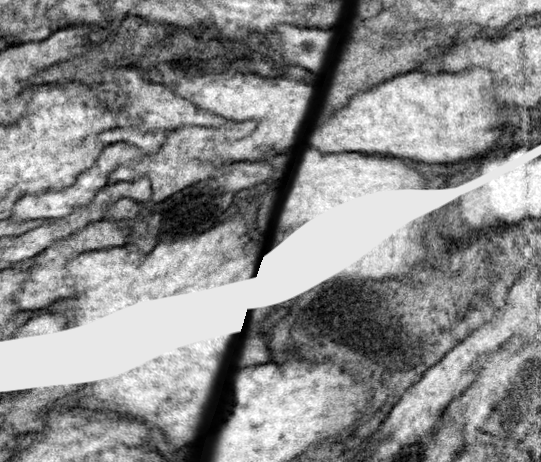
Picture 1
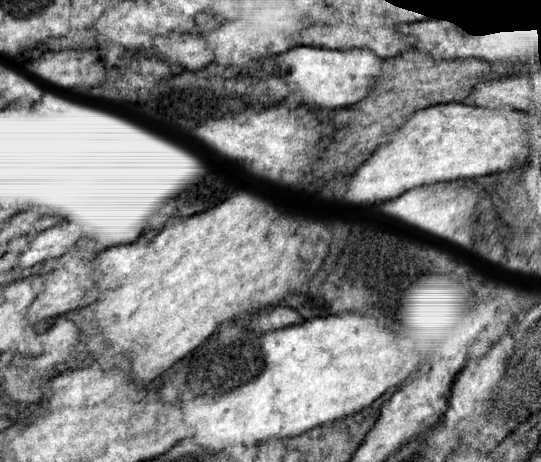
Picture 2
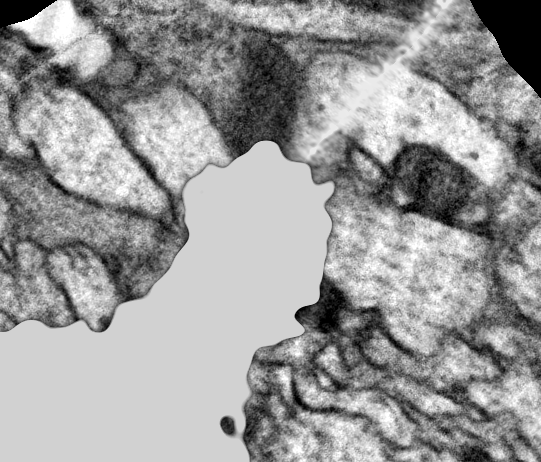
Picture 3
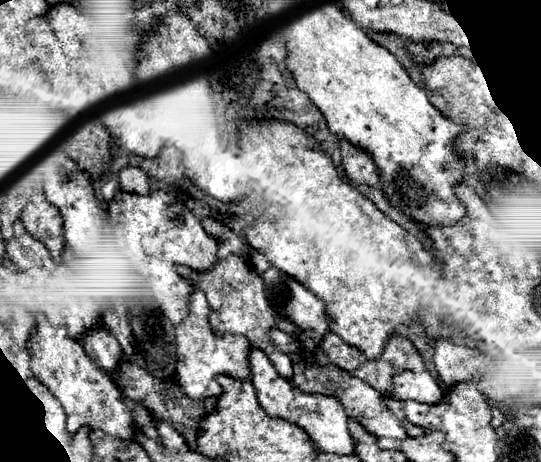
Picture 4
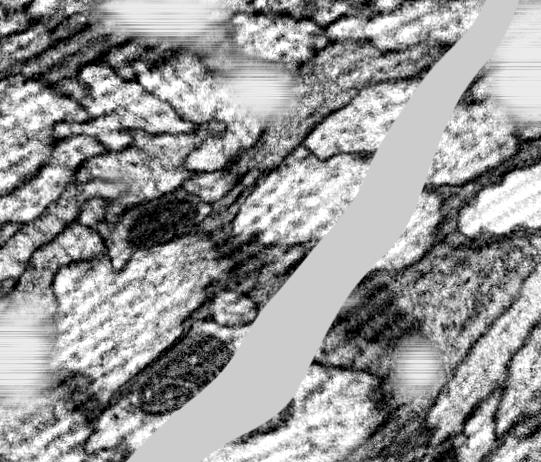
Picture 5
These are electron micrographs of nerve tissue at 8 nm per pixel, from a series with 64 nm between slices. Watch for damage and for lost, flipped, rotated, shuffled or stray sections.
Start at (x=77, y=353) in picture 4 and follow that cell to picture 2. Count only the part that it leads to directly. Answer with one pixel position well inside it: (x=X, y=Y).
(x=171, y=8)

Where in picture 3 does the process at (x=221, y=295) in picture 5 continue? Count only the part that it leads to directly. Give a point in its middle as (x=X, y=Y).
(x=367, y=168)

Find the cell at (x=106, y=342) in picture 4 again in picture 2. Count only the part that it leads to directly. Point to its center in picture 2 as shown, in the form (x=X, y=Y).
(x=193, y=51)

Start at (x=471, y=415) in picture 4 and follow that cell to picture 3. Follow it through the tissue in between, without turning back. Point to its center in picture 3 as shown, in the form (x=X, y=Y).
(x=519, y=388)

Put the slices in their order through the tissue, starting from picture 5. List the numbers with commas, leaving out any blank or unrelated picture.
5, 1, 3, 2, 4

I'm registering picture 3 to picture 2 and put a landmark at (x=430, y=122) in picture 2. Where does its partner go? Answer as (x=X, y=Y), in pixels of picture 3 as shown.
(x=69, y=173)

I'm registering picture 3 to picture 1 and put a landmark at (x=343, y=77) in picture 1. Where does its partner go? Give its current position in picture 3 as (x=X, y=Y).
(x=95, y=230)

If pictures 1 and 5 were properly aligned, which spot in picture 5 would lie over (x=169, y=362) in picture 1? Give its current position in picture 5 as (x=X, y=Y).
(x=121, y=319)

